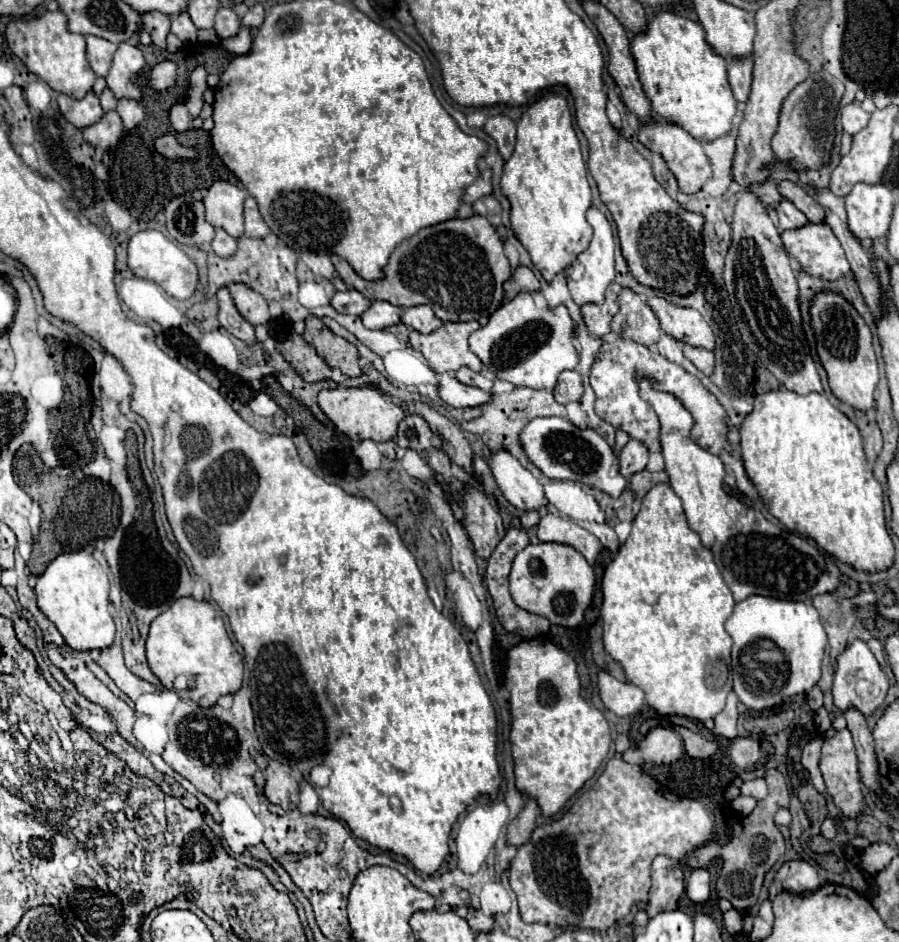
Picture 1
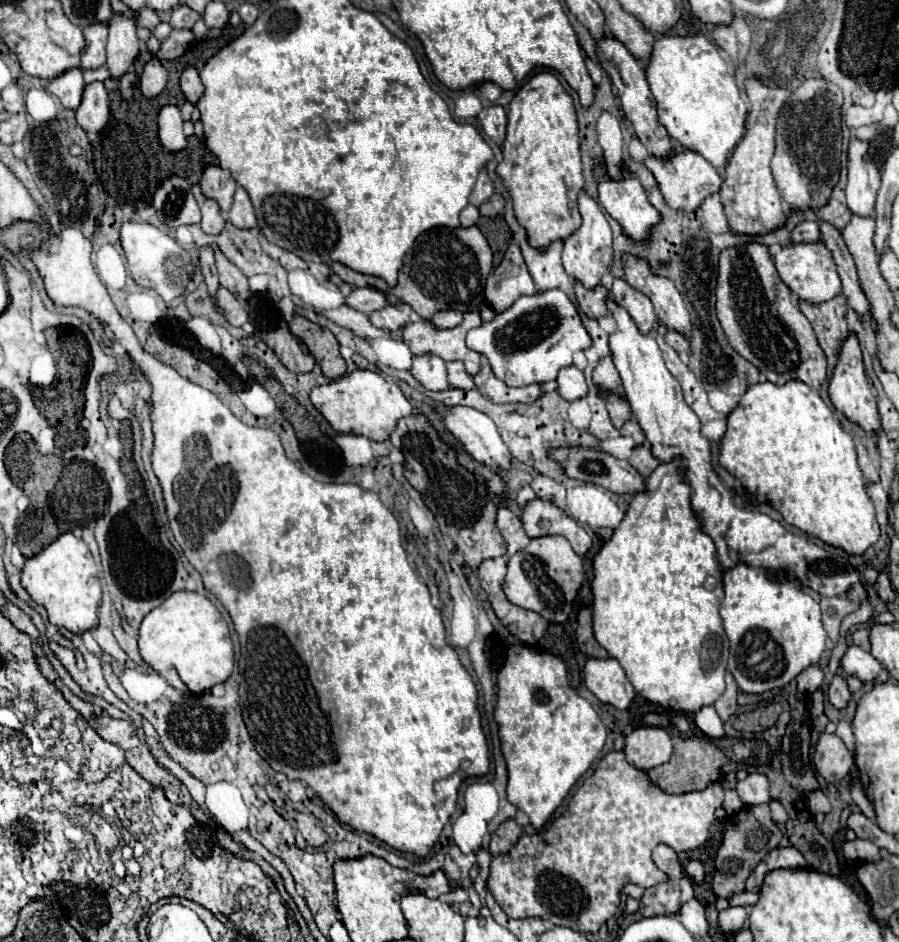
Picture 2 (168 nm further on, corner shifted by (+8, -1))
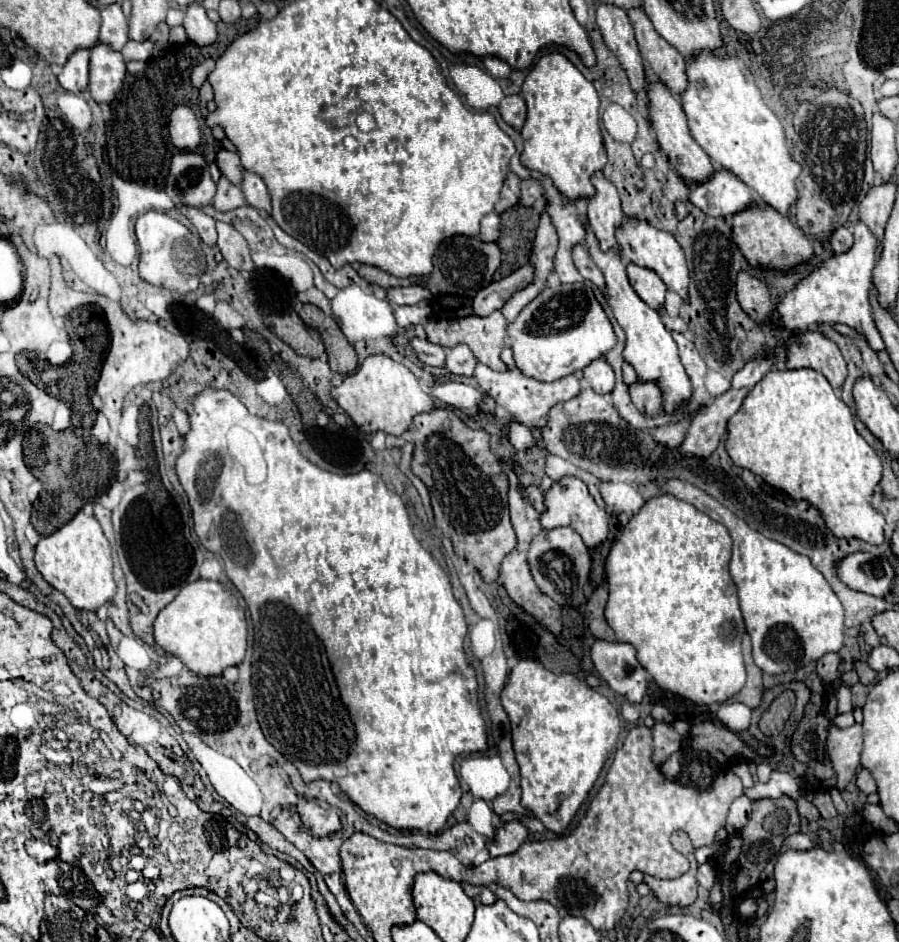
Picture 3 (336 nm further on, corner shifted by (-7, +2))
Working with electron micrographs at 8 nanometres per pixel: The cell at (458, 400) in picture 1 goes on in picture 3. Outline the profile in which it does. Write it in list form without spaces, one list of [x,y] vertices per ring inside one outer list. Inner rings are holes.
[[[413,337],[409,341],[409,345],[425,365],[431,365],[431,367],[443,367],[445,365],[445,349],[441,345],[429,343],[427,339],[419,339],[419,337]]]

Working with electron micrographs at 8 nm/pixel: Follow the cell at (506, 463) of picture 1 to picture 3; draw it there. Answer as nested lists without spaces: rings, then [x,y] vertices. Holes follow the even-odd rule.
[[[435,377],[435,383],[431,385],[431,395],[447,405],[461,409],[467,415],[477,413],[481,403],[481,393],[473,385],[451,381],[447,377]]]

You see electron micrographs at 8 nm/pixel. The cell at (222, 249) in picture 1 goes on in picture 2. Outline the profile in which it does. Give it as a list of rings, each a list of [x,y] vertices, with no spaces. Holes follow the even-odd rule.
[[[206,200],[202,204],[202,222],[200,222],[200,228],[206,232],[206,234],[220,234],[224,230],[224,224],[226,224],[226,218],[224,214],[220,212],[218,204],[214,200]]]

